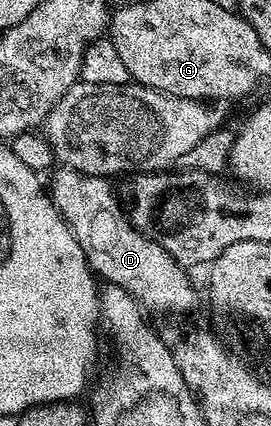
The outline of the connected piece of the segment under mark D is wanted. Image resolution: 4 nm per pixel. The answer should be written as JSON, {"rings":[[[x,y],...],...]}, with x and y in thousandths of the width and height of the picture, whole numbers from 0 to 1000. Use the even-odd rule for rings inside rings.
{"rings":[[[236,387],[214,390],[192,411],[196,432],[185,427],[173,446],[277,547],[347,648],[369,650],[387,664],[439,669],[554,732],[642,730],[653,739],[683,739],[723,716],[727,683],[683,638],[694,634],[653,617],[646,603],[601,585],[601,575],[546,561],[480,519],[435,451],[432,458],[417,451],[402,432],[413,427],[391,413],[314,411],[273,392]]]}

